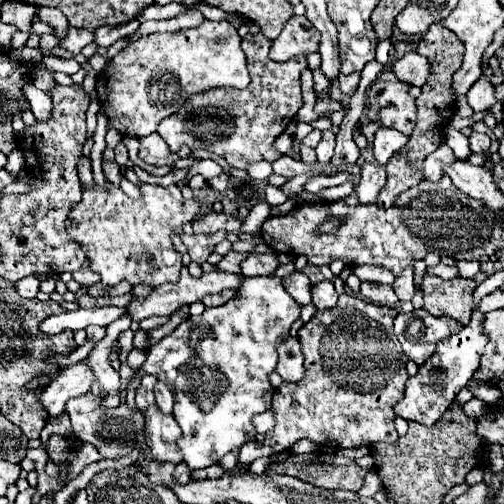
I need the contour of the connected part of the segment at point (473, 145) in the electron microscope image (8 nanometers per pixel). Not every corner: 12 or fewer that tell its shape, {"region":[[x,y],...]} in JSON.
{"region":[[472,133],[470,151],[488,155],[490,137]]}

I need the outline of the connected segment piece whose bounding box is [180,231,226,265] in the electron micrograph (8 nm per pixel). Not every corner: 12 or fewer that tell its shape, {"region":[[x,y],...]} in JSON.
{"region":[[226,231],[212,235],[186,235],[190,259],[202,265],[214,247],[226,239]]}

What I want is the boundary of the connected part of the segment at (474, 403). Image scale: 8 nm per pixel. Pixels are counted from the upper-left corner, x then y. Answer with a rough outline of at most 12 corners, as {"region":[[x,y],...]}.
{"region":[[475,397],[463,405],[469,418],[479,420],[489,406]]}

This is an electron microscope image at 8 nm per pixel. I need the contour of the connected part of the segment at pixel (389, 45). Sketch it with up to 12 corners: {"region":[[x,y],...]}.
{"region":[[391,38],[379,42],[375,59],[382,65],[389,61],[393,49]]}

